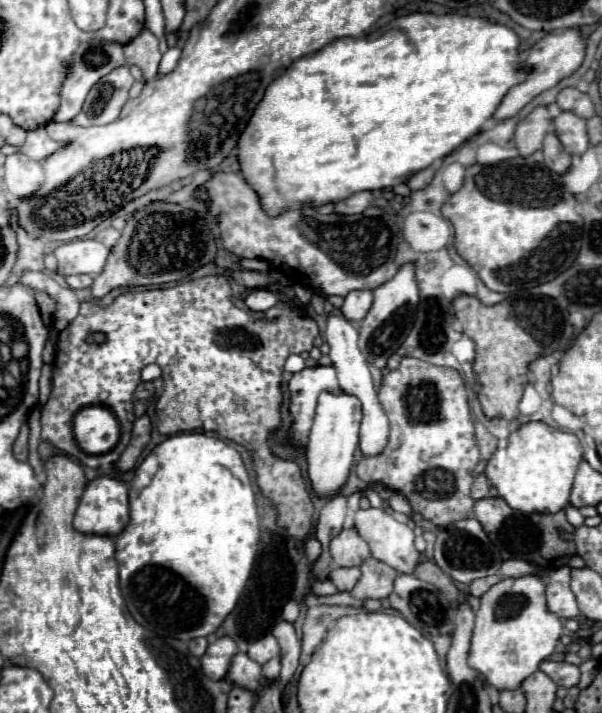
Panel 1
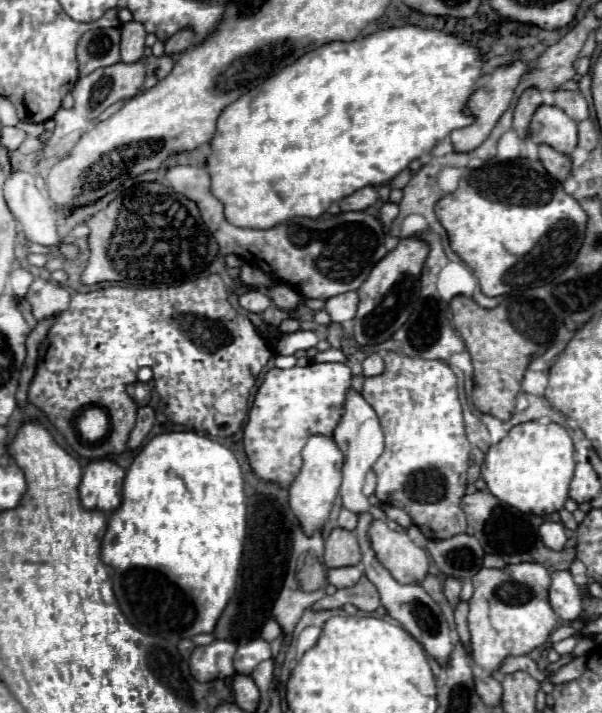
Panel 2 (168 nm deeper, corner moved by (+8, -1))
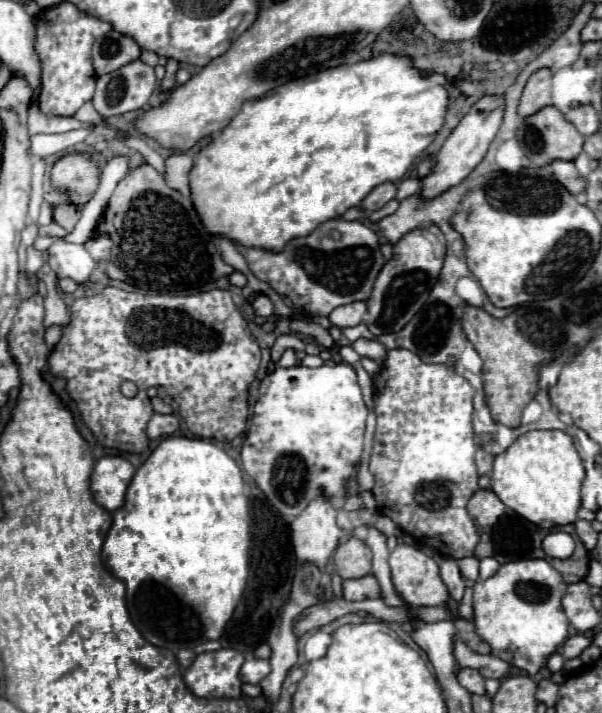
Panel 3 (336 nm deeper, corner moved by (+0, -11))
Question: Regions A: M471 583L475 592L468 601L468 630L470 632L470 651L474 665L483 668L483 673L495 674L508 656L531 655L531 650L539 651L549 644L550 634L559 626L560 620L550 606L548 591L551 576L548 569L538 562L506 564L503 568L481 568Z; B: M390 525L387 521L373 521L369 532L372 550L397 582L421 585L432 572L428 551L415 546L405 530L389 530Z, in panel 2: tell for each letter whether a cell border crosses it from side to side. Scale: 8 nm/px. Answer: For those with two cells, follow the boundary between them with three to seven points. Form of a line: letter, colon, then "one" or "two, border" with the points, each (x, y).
A: one
B: one

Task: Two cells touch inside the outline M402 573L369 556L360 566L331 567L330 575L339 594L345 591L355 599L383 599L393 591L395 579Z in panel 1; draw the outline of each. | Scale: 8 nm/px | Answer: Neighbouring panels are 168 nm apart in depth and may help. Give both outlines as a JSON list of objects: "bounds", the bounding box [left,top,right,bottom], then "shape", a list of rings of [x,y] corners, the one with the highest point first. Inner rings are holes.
[{"bounds":[348,556,402,601],"shape":[[[369,556],[360,565],[361,578],[348,594],[355,599],[383,599],[387,601],[393,591],[395,579],[402,573]]]},{"bounds":[328,566,361,594],"shape":[[[360,566],[355,567],[331,567],[330,575],[328,576],[335,584],[339,594],[345,591],[345,594],[349,594],[353,587],[357,584],[357,580],[361,578]]]}]

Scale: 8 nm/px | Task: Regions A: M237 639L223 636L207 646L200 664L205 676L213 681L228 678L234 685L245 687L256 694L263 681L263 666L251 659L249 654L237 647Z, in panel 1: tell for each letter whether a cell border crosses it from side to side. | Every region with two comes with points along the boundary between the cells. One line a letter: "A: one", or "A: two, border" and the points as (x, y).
A: two, border (242, 650), (238, 651), (229, 660), (226, 677)

